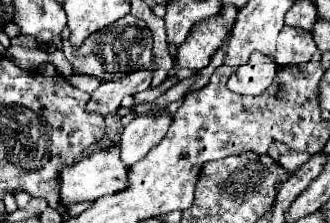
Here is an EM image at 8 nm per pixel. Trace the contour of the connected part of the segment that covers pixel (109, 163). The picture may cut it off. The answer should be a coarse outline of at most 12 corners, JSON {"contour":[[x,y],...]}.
{"contour":[[119,145],[59,173],[59,205],[127,187]]}

